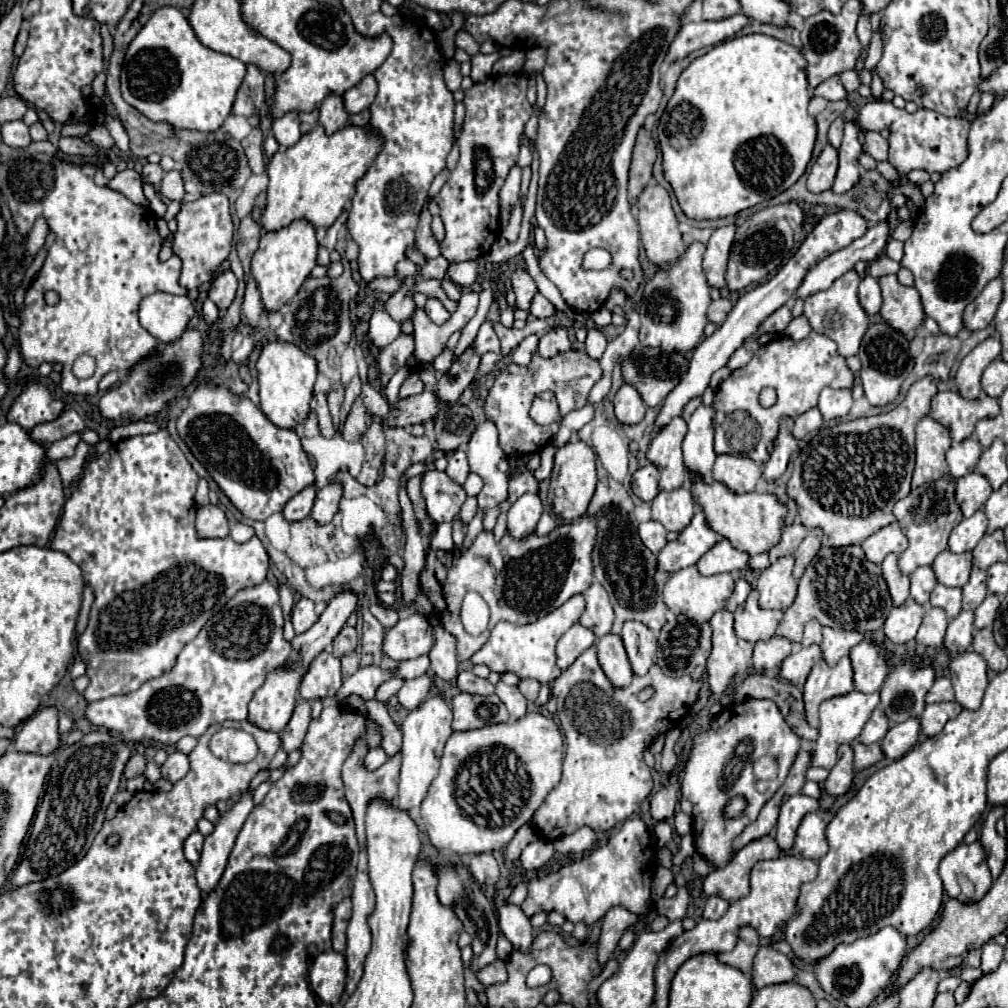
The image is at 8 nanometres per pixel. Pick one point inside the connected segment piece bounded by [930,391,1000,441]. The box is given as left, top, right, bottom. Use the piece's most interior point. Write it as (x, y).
(959, 415)

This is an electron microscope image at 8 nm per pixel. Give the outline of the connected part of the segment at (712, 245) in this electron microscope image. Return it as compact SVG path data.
M736 225L718 227L708 241L708 249L704 253L704 273L710 287L722 289L726 285L724 273L726 273L726 261L728 261L728 251L730 251L734 233L736 233Z

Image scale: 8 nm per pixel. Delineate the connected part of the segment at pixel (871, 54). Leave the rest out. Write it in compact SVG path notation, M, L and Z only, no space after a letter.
M874 33L870 51L868 51L868 59L866 59L866 71L872 71L876 67L876 63L880 61L880 57L882 57L882 43L880 43L880 35Z

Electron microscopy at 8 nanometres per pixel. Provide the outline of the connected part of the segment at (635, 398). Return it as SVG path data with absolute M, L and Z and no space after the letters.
M624 383L618 389L612 403L614 403L614 411L616 411L618 421L632 425L632 423L638 423L638 421L644 419L646 405L642 403L642 397L638 395L638 391L634 387L630 387L628 383Z

